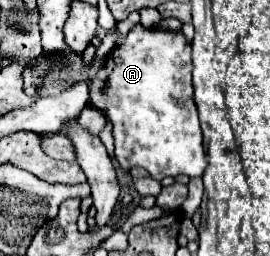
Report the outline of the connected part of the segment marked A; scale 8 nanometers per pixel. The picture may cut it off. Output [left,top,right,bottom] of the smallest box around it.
[24,23,206,181]

